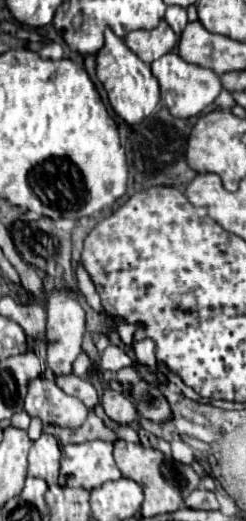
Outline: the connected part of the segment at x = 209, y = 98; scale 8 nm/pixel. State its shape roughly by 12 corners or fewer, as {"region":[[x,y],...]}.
{"region":[[175,52],[151,64],[175,118],[197,116],[221,80]]}

